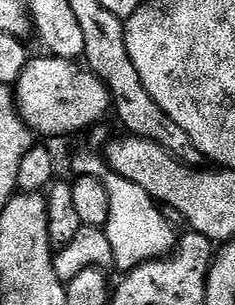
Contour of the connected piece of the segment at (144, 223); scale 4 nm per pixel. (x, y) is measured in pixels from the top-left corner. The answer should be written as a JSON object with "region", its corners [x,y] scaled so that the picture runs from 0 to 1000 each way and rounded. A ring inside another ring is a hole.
{"region":[[[332,498],[315,515],[315,554],[336,577],[426,584],[451,626],[468,620],[468,593],[485,593],[485,672],[460,672],[464,692],[485,698],[485,790],[468,797],[485,846],[502,816],[621,816],[621,856],[685,852],[740,823],[757,793],[753,761],[740,764],[719,725],[689,705],[694,689],[609,616],[494,574],[430,505]]]}

